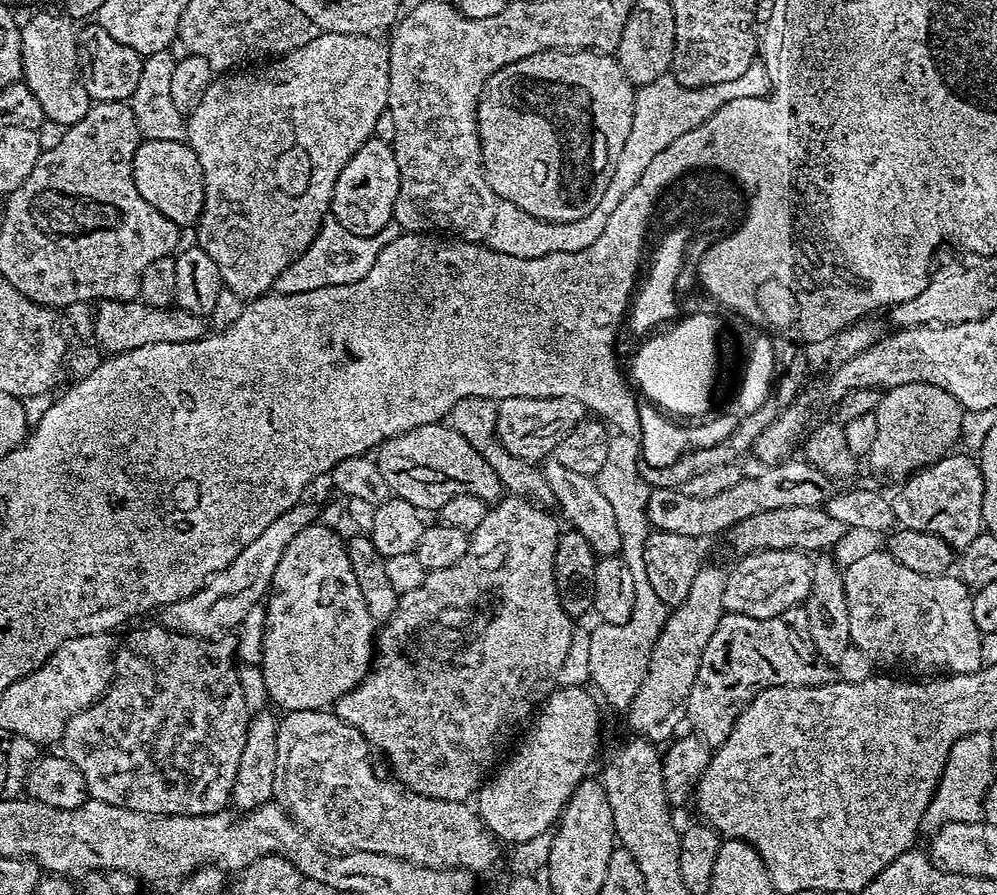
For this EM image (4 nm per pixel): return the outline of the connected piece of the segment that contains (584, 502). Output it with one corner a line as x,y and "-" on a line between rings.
554,458
543,465
542,473
548,487
548,496
556,499
561,512
559,515
564,515
568,519
569,526
576,531
573,533
583,540
597,557
616,556
621,547
620,534
616,530
612,510
606,498
600,493
597,481
590,476
574,474
574,470
566,470
566,466
562,466

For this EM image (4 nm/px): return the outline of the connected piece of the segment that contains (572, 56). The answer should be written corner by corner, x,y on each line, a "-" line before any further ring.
553,50
530,54
530,58
510,62
510,66
502,66
502,70
490,74
490,78
486,78
486,82
480,88
479,96
476,97
476,134
480,139
480,165
484,168
484,177
493,197
497,201
505,200
518,206
518,210
526,210
526,214
530,214
536,220
545,220
551,224
574,222
578,218
586,218
586,214
590,214
590,210
598,202
596,183
599,182
600,175
603,172
605,175
610,168
608,151
611,148
612,151
619,149
620,145
626,142
626,134
630,134
635,97
634,85
625,79
615,55
595,50

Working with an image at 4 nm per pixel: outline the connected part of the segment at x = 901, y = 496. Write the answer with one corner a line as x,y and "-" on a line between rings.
949,454
929,464
927,468
907,477
904,484
893,496
890,496
890,516
896,519
899,527
918,530
926,534
937,536
949,546
963,546
970,543
978,534
978,521
980,520
980,470
975,459
968,456
956,456

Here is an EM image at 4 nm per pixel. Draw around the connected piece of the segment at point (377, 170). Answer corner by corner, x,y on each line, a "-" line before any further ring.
375,138
367,140
342,166
334,182
331,219
341,223
346,230
356,235
372,235
392,222
392,207
398,194
398,162
394,162
391,143

